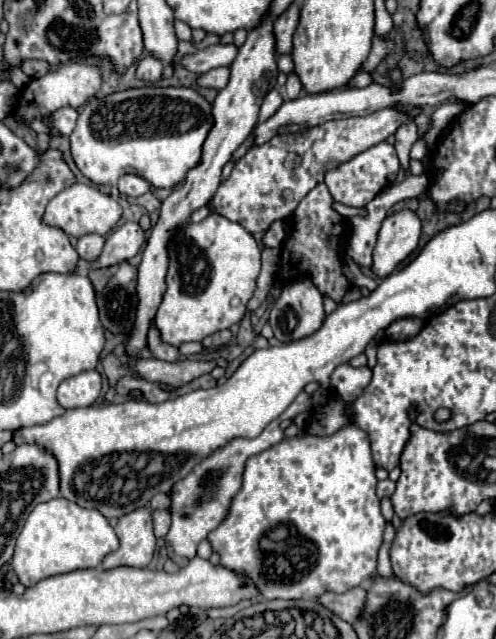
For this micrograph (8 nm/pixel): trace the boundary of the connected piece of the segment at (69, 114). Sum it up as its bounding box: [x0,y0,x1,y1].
[51,108,77,136]

